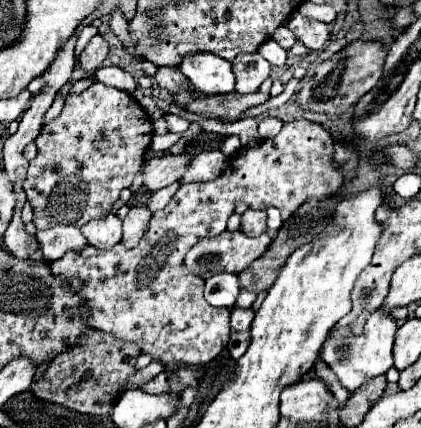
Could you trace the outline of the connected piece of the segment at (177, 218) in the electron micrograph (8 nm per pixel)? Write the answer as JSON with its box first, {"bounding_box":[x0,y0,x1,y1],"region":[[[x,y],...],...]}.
{"bounding_box":[49,118,343,366],"region":[[[299,118],[299,120],[295,120],[295,122],[287,122],[275,138],[263,140],[257,148],[241,148],[235,156],[231,156],[229,166],[225,168],[225,172],[223,172],[219,178],[215,178],[215,180],[211,180],[211,182],[183,184],[183,186],[177,190],[177,194],[173,196],[173,200],[171,200],[163,210],[159,210],[159,212],[155,212],[155,214],[151,216],[149,230],[143,234],[143,238],[141,238],[141,242],[139,242],[137,248],[127,250],[121,242],[119,242],[115,248],[111,248],[111,250],[97,250],[97,248],[93,248],[93,246],[83,246],[81,250],[69,252],[69,254],[65,254],[63,258],[59,258],[57,262],[51,262],[49,266],[51,266],[51,270],[53,270],[55,276],[59,276],[65,284],[69,284],[69,286],[85,300],[87,310],[89,310],[89,320],[87,320],[87,326],[89,326],[89,328],[97,328],[97,330],[111,332],[115,338],[121,338],[121,340],[139,342],[139,344],[141,344],[141,352],[147,352],[147,354],[151,354],[155,360],[161,360],[161,362],[165,362],[165,364],[173,364],[173,362],[193,364],[193,366],[197,366],[197,364],[209,364],[209,362],[227,346],[227,342],[229,342],[229,332],[231,332],[231,330],[229,330],[229,316],[231,316],[231,310],[213,308],[213,306],[209,306],[209,304],[205,302],[205,298],[203,298],[203,282],[205,282],[205,280],[203,280],[201,276],[195,276],[195,274],[189,274],[187,270],[183,270],[183,258],[185,258],[185,254],[187,254],[201,238],[213,238],[213,236],[219,236],[221,232],[225,232],[227,218],[233,214],[237,200],[249,204],[249,208],[275,206],[275,208],[279,208],[281,212],[295,212],[307,198],[321,198],[321,196],[325,196],[325,194],[333,194],[341,184],[343,184],[343,176],[341,176],[339,170],[333,166],[333,136],[331,136],[323,126],[319,126],[319,124],[315,124],[315,122],[309,122],[309,120],[305,120],[305,118]]]}

